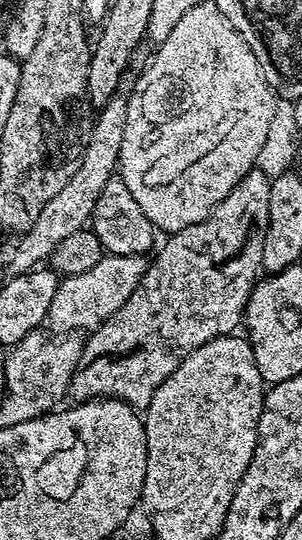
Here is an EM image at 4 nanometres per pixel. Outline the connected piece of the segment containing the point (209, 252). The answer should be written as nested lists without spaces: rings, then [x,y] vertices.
[[[256,167],[245,174],[241,183],[225,195],[210,217],[201,223],[190,225],[170,234],[167,242],[158,246],[153,260],[148,264],[137,291],[129,295],[125,307],[121,307],[105,323],[90,330],[83,354],[71,380],[70,396],[76,402],[96,399],[126,401],[136,411],[146,410],[157,387],[177,371],[179,364],[197,347],[209,343],[214,337],[225,337],[236,332],[244,324],[247,304],[263,269],[265,231],[269,227],[269,187],[272,178],[266,177]]]

